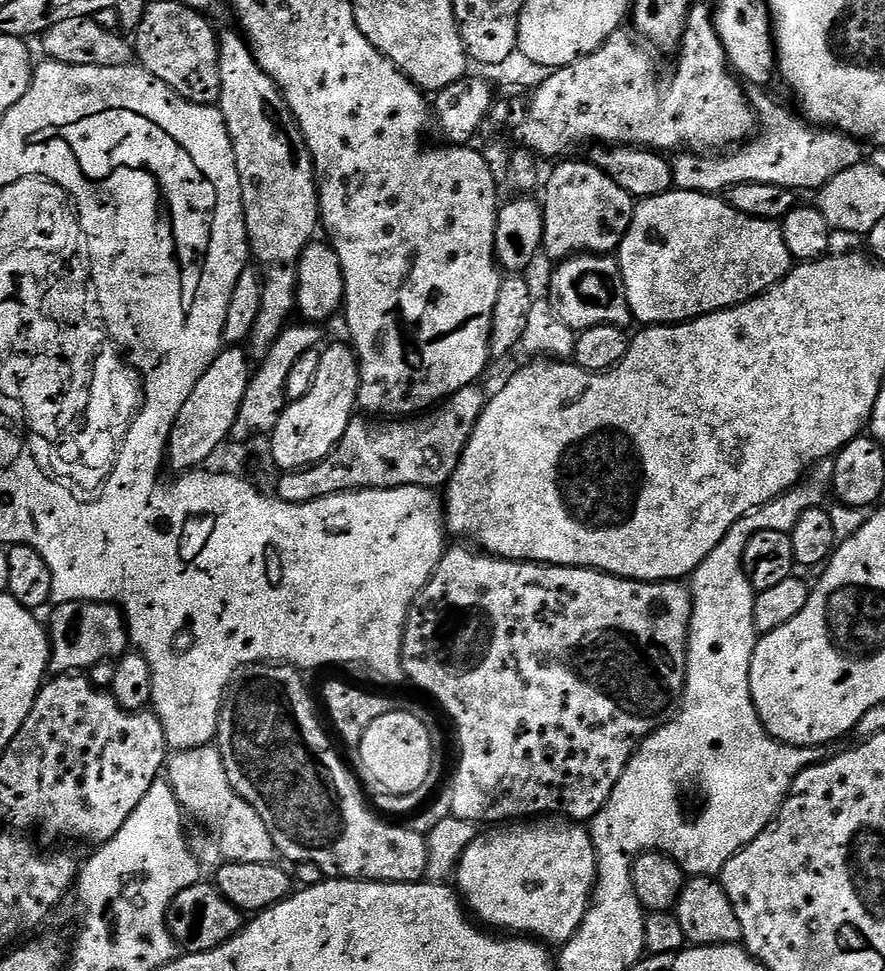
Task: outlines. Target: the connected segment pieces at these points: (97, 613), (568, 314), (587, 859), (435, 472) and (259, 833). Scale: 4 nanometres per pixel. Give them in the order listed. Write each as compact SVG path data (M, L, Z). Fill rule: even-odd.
M79 600L73 604L58 604L51 609L52 621L47 621L46 627L48 630L48 638L52 642L52 659L50 661L50 668L53 673L56 674L80 674L85 670L91 670L97 668L100 664L107 664L109 662L115 662L129 651L130 641L128 638L128 626L124 622L124 613L114 604L99 604L98 602L90 602L89 600Z
M581 254L557 263L548 280L548 293L546 299L552 304L554 314L561 322L572 328L576 334L586 332L591 328L612 326L627 329L627 324L633 323L632 311L626 302L626 290L620 277L620 266L615 259L607 258L602 254Z
M540 818L535 822L516 822L511 826L496 826L491 830L481 831L461 855L460 862L455 868L454 884L466 905L467 911L481 925L492 930L499 930L504 934L523 934L525 937L547 942L549 945L562 946L582 926L582 918L586 918L588 905L592 903L592 889L596 886L596 847L592 841L591 831L583 823L573 822L567 818Z
M473 386L449 396L431 414L419 418L408 418L403 422L354 418L348 423L339 446L315 467L318 485L312 480L302 484L296 480L298 478L288 478L278 492L279 497L289 504L305 504L320 496L359 492L361 488L397 488L417 484L419 488L443 489L452 479L454 470L458 470L476 423L484 413L485 403L483 390L480 386Z
M216 746L191 748L185 752L176 752L167 761L166 779L171 784L177 802L189 817L196 820L208 820L210 827L216 831L216 840L220 843L220 852L225 861L273 863L278 853L266 822L258 818L258 810L250 806L230 786L230 778L224 773L224 763L220 749Z

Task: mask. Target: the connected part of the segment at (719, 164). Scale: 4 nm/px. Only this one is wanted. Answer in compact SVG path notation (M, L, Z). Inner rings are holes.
M760 90L757 92L760 93L757 94L756 100L754 96L754 104L757 123L761 126L760 135L763 135L739 147L736 151L721 156L699 158L694 154L682 154L684 156L677 161L674 160L672 164L673 185L679 191L718 194L740 184L770 184L793 192L800 192L800 190L813 190L813 192L816 192L824 188L838 174L863 163L864 156L862 156L861 150L863 147L858 140L832 130L812 129L798 116L796 118L784 107L776 104L768 95L762 93L765 91Z

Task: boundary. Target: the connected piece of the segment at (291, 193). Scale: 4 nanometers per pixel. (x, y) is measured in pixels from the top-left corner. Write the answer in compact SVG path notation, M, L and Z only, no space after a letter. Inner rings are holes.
M233 30L225 36L223 34L218 41L218 74L222 78L218 107L224 115L228 137L234 150L234 162L238 166L244 221L248 231L248 251L262 282L262 310L258 310L258 322L254 322L250 352L253 357L263 358L289 323L288 315L296 308L296 283L300 260L308 245L317 239L316 228L318 232L322 224L320 190L316 187L316 168L312 165L312 155L280 88L264 73L262 66L258 66L251 48L239 31Z

